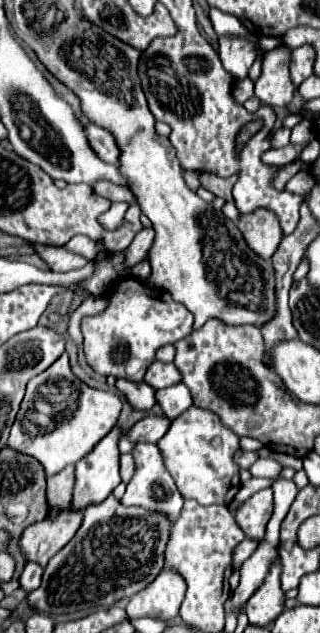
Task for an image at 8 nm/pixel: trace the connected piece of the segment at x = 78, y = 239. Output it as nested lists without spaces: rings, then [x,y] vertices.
[[[73,236],[67,244],[65,244],[65,248],[69,248],[69,252],[75,252],[75,254],[81,254],[81,256],[85,256],[87,260],[93,260],[95,258],[95,242],[91,240],[91,238],[87,238],[87,236]]]

